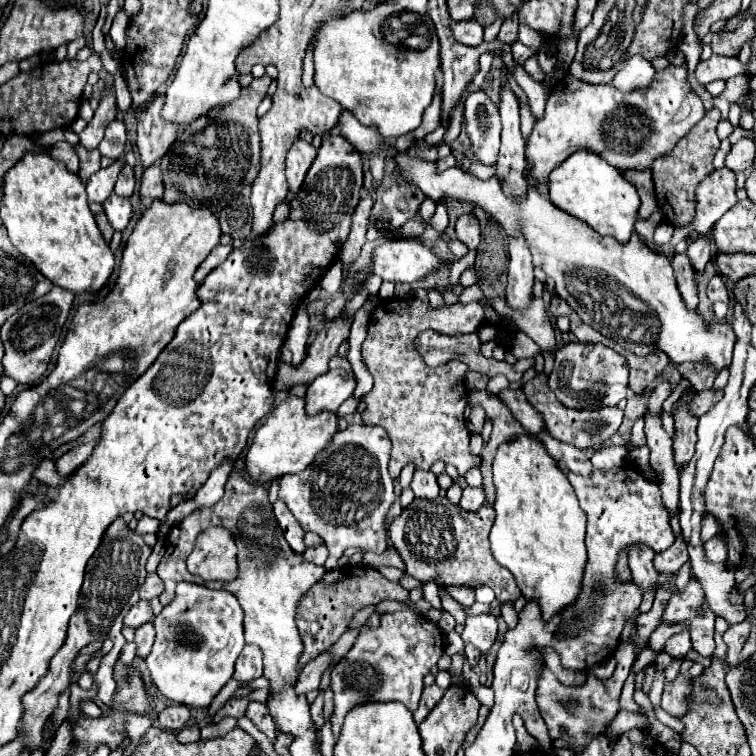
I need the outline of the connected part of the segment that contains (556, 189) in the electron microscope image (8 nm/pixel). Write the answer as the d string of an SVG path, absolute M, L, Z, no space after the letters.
M576 152L550 174L550 200L564 212L588 222L602 236L614 236L622 244L630 240L634 232L636 212L640 198L636 188L622 178L618 168L612 168L606 160L592 152Z

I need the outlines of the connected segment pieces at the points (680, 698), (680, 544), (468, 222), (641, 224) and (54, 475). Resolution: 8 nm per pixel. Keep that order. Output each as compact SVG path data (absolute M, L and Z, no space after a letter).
M678 674L678 678L674 680L674 684L670 684L670 686L666 686L664 688L664 694L662 694L662 708L668 712L668 714L672 714L672 716L676 716L676 718L680 718L686 710L688 710L688 698L690 698L690 680L686 678L686 676L682 676L682 674Z
M678 536L668 550L656 554L656 558L654 558L654 568L656 568L658 572L678 572L686 562L688 562L686 544L684 544L682 536Z
M470 212L470 214L462 214L456 220L456 238L460 242L464 242L470 250L476 248L480 244L480 220Z
M654 212L648 220L638 220L638 222L636 222L636 232L638 232L638 236L640 236L646 244L652 244L652 234L654 234L654 228L658 226L660 220L662 220L662 214L660 214L660 212Z
M44 460L44 462L36 468L34 476L36 476L40 482L46 482L46 484L52 486L52 488L56 488L56 486L62 484L62 476L58 474L58 470L56 470L56 466L54 466L52 460Z

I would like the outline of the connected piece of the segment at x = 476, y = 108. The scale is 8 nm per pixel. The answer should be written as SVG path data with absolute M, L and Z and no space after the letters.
M480 90L464 100L464 124L474 150L474 156L484 166L494 166L500 150L500 114L498 106Z

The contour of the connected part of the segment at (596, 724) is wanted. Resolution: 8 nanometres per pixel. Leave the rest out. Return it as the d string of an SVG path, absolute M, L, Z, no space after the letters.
M620 643L616 652L616 670L612 674L612 678L596 678L594 674L588 675L588 680L584 686L578 686L578 688L566 688L558 682L558 678L548 670L544 668L544 672L540 674L540 680L538 680L538 692L536 692L536 702L540 706L540 712L542 712L542 718L548 726L548 734L552 740L558 740L560 738L560 732L568 732L572 736L572 748L570 750L578 750L578 748L586 748L588 742L604 732L604 726L616 716L616 712L620 710L618 706L618 696L622 692L622 686L630 674L630 666L635 659L635 652L633 646L627 643Z

